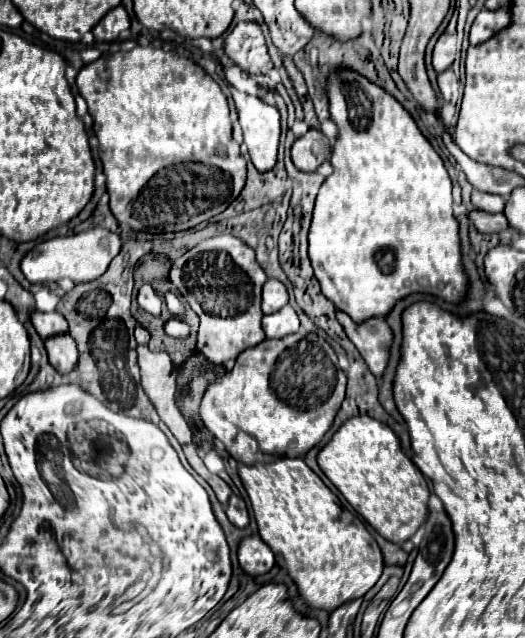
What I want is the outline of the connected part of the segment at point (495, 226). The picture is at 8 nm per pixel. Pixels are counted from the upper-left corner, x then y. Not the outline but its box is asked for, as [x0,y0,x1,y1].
[469,210,509,234]

